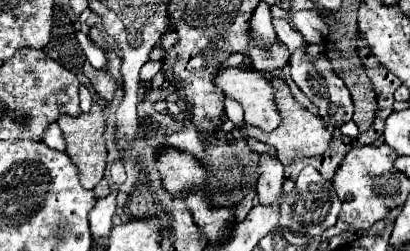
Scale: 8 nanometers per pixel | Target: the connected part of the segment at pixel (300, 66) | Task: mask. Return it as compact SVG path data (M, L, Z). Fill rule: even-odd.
M308 46L306 52L300 52L296 50L292 56L290 56L290 76L292 80L298 84L298 88L312 100L312 104L318 108L318 116L324 120L324 124L328 128L340 128L342 124L350 122L352 120L352 112L354 112L354 106L352 106L352 98L350 98L350 92L348 88L344 86L344 82L334 74L332 66L330 66L330 60L326 58L326 52L324 52L324 46Z

